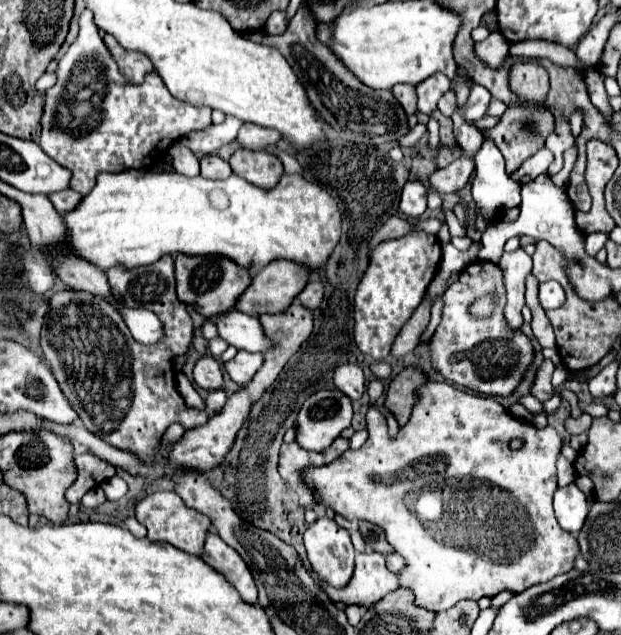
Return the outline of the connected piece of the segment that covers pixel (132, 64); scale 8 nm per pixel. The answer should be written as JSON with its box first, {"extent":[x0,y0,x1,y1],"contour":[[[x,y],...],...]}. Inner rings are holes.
{"extent":[103,35,153,83],"contour":[[[103,35],[103,41],[107,43],[111,55],[115,55],[115,61],[119,63],[119,69],[123,71],[125,79],[131,83],[141,83],[143,75],[147,71],[153,69],[153,63],[147,55],[139,53],[139,51],[127,51],[125,47],[121,47],[113,35]]]}

